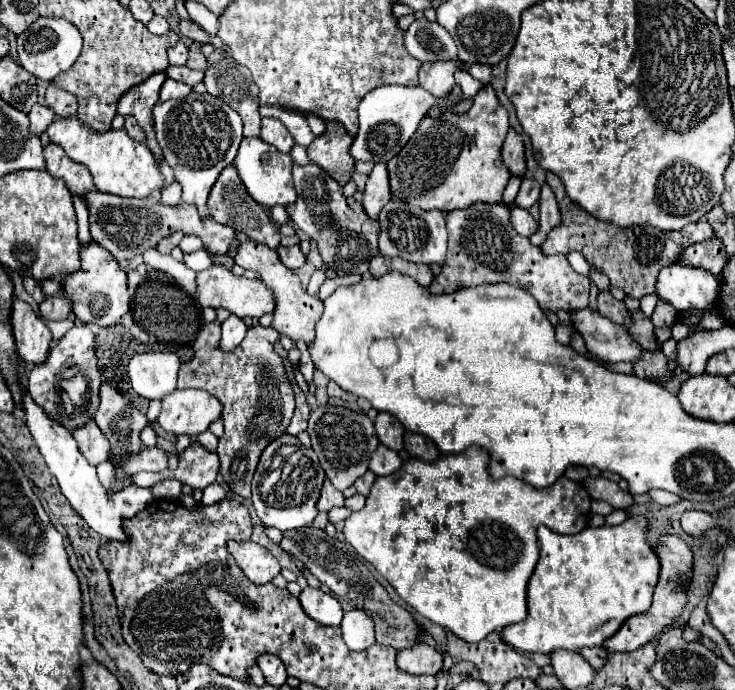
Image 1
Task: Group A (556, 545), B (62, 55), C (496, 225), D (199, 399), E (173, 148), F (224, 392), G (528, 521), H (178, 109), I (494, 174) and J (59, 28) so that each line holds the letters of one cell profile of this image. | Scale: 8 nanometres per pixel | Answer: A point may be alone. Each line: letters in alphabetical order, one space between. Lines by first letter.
A
B J
C
D
E H
F
G
I

